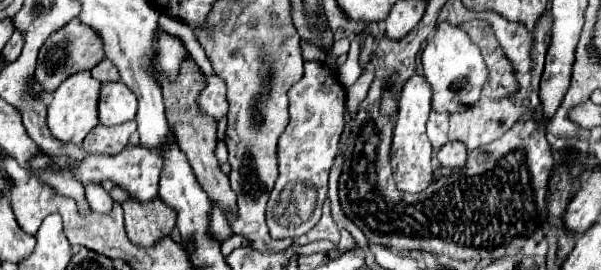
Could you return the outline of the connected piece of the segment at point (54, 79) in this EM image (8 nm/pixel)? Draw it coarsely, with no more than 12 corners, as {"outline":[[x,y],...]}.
{"outline":[[77,18],[39,50],[35,78],[53,94],[103,58],[101,38]]}

